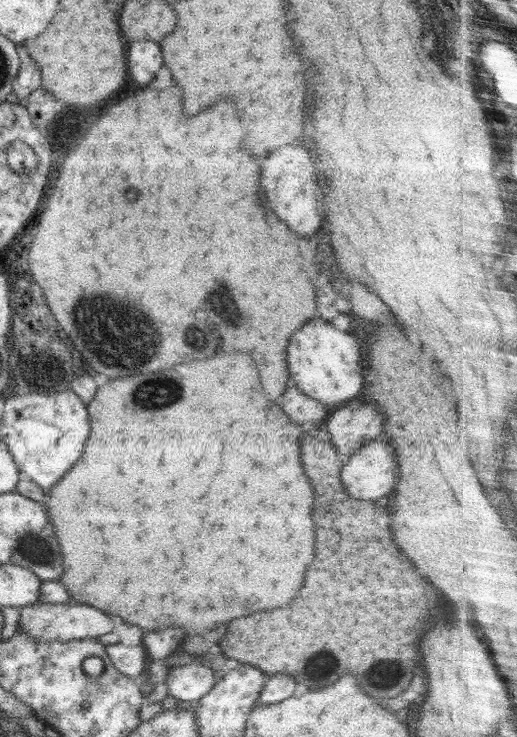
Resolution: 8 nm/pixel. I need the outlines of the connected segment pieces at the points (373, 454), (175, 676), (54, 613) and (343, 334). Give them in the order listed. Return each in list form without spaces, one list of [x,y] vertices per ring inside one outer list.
[[[383,437],[371,440],[365,446],[362,446],[346,459],[345,466],[341,468],[341,480],[345,485],[344,489],[346,489],[348,495],[354,497],[354,499],[376,501],[378,498],[386,496],[386,494],[396,487],[398,478],[399,473],[395,449],[387,442],[387,439],[384,439]]]
[[[196,659],[189,664],[174,666],[166,676],[168,696],[183,702],[183,705],[192,705],[202,696],[207,695],[216,684],[216,672],[211,663],[203,664]]]
[[[36,601],[34,604],[20,608],[18,629],[26,631],[28,635],[36,637],[38,641],[66,642],[82,640],[88,637],[97,639],[103,634],[112,632],[112,630],[114,630],[114,624],[112,624],[112,618],[110,618],[108,613],[78,602],[54,604]]]
[[[322,317],[310,319],[290,340],[288,346],[288,368],[290,382],[312,397],[324,403],[326,408],[346,404],[360,394],[364,382],[364,342],[349,332],[339,330]]]

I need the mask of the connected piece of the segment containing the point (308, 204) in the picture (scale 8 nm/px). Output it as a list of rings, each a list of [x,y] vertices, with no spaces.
[[[282,146],[262,162],[260,186],[268,206],[282,222],[286,222],[292,230],[296,230],[302,236],[312,236],[320,228],[320,222],[324,224],[324,192],[318,186],[318,180],[320,178],[316,158],[312,158],[310,150],[304,146]]]

